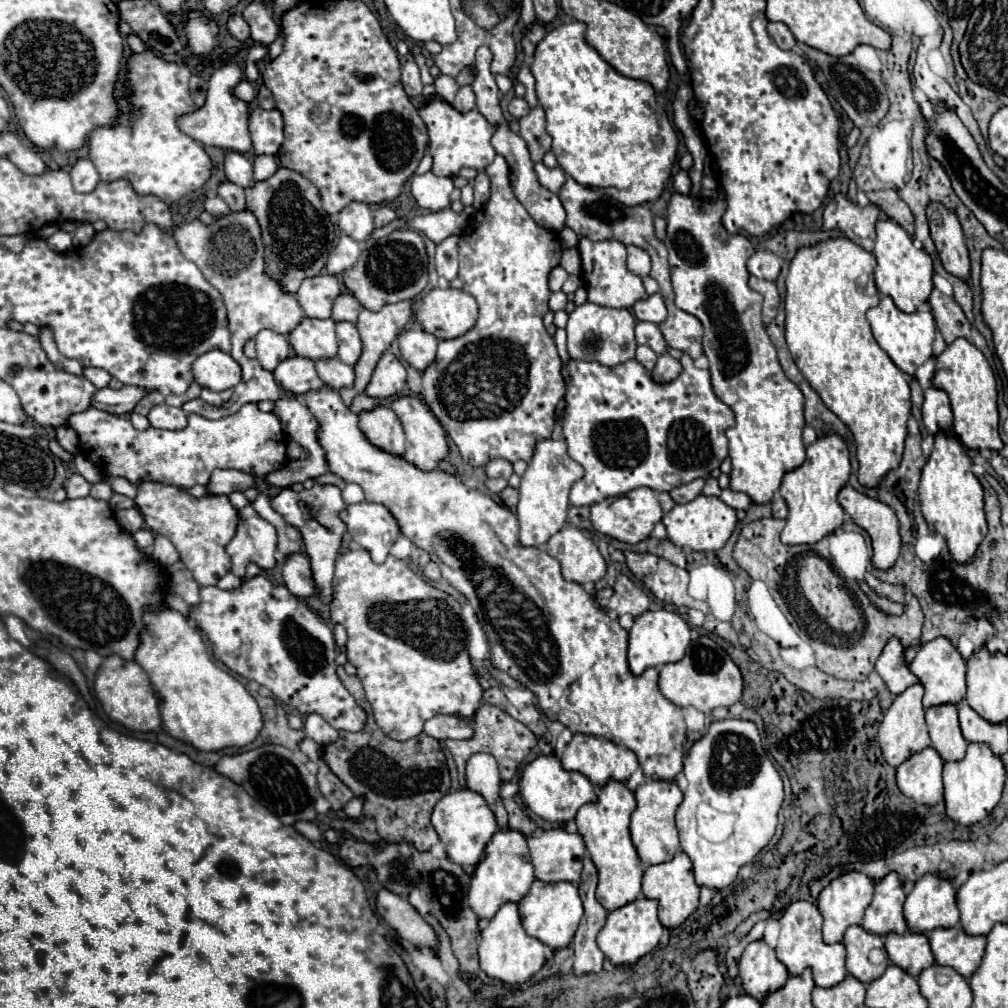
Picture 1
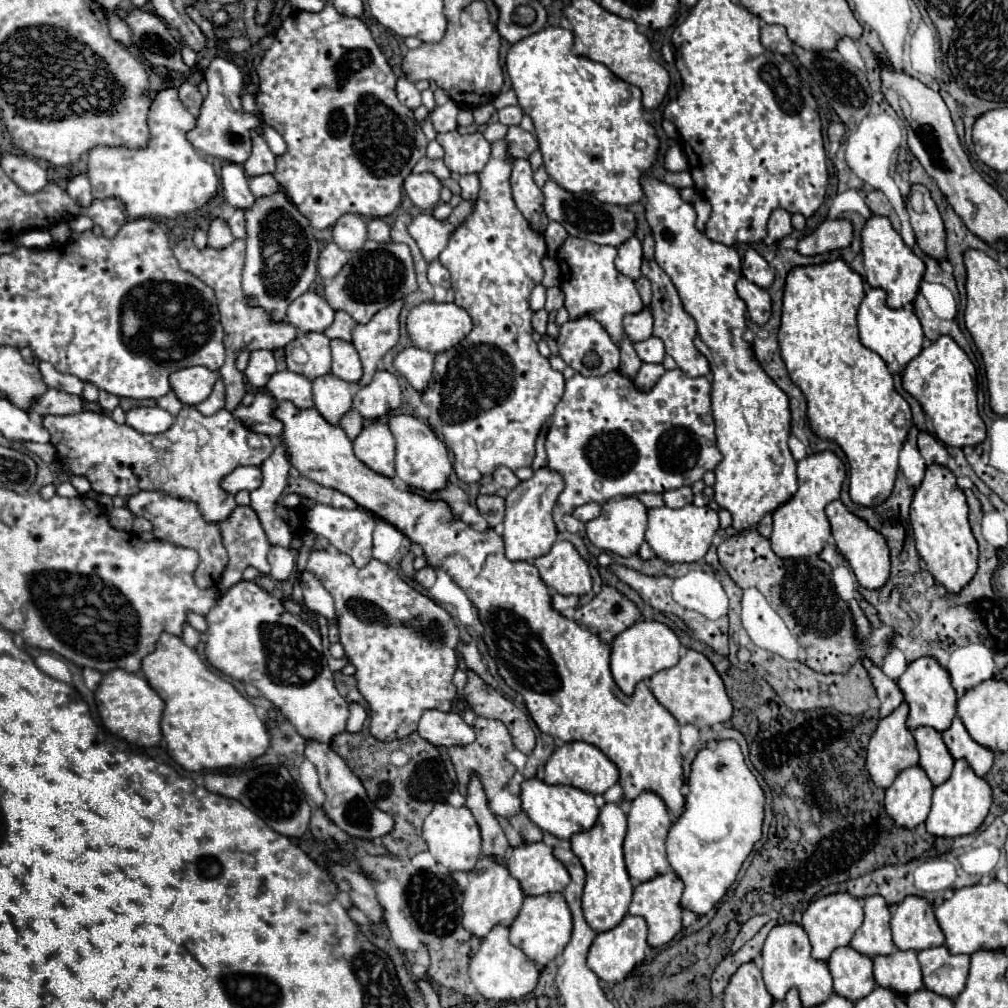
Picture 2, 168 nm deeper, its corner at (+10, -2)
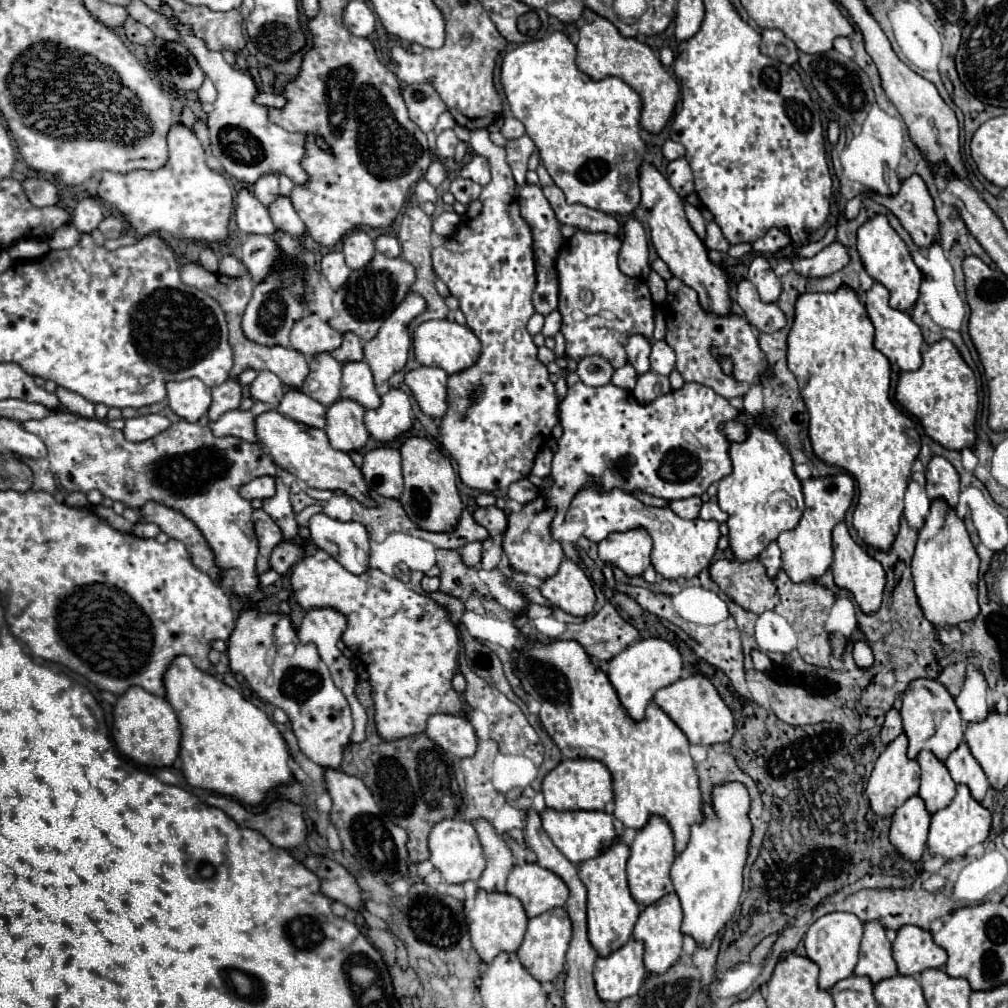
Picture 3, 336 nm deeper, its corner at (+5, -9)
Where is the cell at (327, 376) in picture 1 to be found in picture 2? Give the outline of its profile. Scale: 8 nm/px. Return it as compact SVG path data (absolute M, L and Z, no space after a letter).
M332 374L314 378L312 394L316 410L332 424L338 424L340 418L352 408L352 386L340 378L334 378Z

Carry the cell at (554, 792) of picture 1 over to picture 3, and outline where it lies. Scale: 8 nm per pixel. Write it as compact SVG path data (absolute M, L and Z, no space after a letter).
M545 809L541 813L543 829L551 837L553 845L575 865L581 865L587 859L597 857L605 849L613 845L613 839L617 837L613 827L613 817L605 811L565 811L559 813L555 809Z

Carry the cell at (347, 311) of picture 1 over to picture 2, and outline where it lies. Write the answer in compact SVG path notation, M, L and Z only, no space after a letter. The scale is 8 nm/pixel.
M338 310L338 312L336 312L336 316L334 316L332 326L328 326L328 328L324 330L324 334L326 334L328 338L342 338L342 340L350 340L350 332L352 332L354 324L356 324L356 322L354 322L354 318L350 318L350 314L346 314L346 312Z

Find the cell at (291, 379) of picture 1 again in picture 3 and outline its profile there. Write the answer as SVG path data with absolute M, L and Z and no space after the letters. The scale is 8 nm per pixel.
M291 389L285 393L277 411L297 423L307 425L307 427L315 427L315 429L325 427L325 411L327 409L319 401L307 397L305 393L301 393L297 389Z

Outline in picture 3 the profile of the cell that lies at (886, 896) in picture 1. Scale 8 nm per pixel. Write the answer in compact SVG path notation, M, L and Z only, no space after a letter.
M877 921L865 925L859 963L853 973L857 977L867 977L873 985L887 977L895 977L897 973L897 965L891 955L891 943L885 937L885 929Z

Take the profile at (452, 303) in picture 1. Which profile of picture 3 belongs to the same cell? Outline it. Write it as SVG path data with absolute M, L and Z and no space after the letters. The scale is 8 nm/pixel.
M447 319L425 321L413 331L413 351L415 351L415 359L421 365L441 367L445 373L455 375L455 373L475 365L475 361L479 359L479 353L481 353L481 343L469 327L459 325L455 321L447 321Z

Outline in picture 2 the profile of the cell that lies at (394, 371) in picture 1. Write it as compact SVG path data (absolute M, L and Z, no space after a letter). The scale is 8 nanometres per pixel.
M378 370L372 382L364 388L358 388L358 392L354 394L354 408L368 420L378 420L400 404L400 384L396 376L386 370Z

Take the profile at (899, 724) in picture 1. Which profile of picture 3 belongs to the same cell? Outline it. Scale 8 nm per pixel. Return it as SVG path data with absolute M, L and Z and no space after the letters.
M901 733L893 743L889 743L883 753L879 755L875 769L867 781L867 797L869 797L869 805L871 809L881 815L881 817L893 817L893 813L899 809L899 805L903 805L909 797L917 795L919 791L919 765L917 761L907 757L907 737L905 733Z

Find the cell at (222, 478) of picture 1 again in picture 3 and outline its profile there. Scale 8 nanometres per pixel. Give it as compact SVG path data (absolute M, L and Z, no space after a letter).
M257 477L251 483L243 485L239 493L245 499L269 499L275 495L275 477Z

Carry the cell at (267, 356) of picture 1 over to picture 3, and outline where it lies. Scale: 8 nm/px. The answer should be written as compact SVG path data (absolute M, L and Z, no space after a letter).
M259 371L257 379L249 385L249 393L255 401L269 403L271 407L277 407L283 399L283 383L279 377L271 371Z

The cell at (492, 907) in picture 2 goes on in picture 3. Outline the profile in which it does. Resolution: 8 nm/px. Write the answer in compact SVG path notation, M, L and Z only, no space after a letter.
M479 891L475 897L475 907L469 911L469 935L473 949L481 957L481 961L491 963L499 953L515 953L523 943L523 935L527 929L527 915L519 899L507 893L487 893Z

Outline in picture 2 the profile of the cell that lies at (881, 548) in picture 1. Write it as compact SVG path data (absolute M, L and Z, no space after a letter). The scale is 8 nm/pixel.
M834 500L826 506L826 516L830 520L836 546L844 554L848 564L852 566L858 582L864 588L872 588L872 590L882 588L890 576L890 550L886 546L886 538L882 538L882 534L878 530L868 526L866 520L852 514L840 500Z

